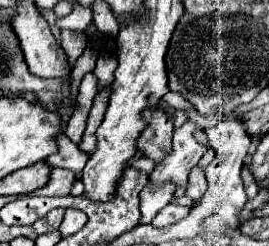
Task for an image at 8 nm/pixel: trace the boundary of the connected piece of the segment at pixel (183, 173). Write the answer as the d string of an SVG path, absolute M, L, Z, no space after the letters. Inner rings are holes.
M187 120L181 128L175 130L173 136L173 152L169 154L169 160L165 160L165 164L161 164L161 168L155 168L151 172L151 180L153 182L165 182L171 180L177 186L187 184L187 176L191 172L191 168L195 168L201 160L201 156L207 152L207 146L197 142L195 132L199 132L201 128L197 126L195 120Z

